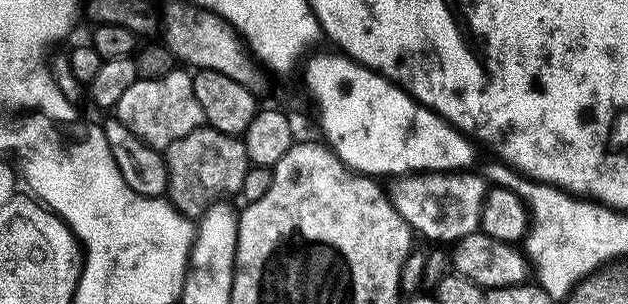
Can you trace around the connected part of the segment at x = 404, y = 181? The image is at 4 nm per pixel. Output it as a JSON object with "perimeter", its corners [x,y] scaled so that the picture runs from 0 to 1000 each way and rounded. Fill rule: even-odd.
{"perimeter":[[[656,566],[631,582],[619,612],[623,668],[632,697],[653,737],[656,760],[688,783],[693,803],[723,803],[731,786],[763,757],[769,651],[779,622],[777,602],[752,566]]]}

